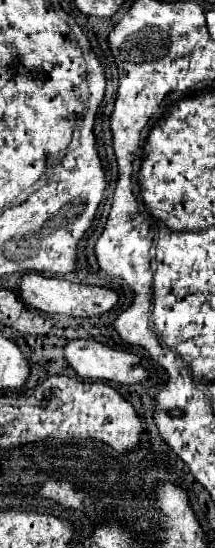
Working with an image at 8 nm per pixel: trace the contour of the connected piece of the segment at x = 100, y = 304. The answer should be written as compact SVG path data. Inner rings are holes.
M26 273L20 279L20 297L26 305L54 315L72 315L72 317L94 317L110 311L118 303L118 291L108 289L108 287L98 287L98 285L80 285L80 283L70 283L66 279L58 277L42 277L38 273Z

